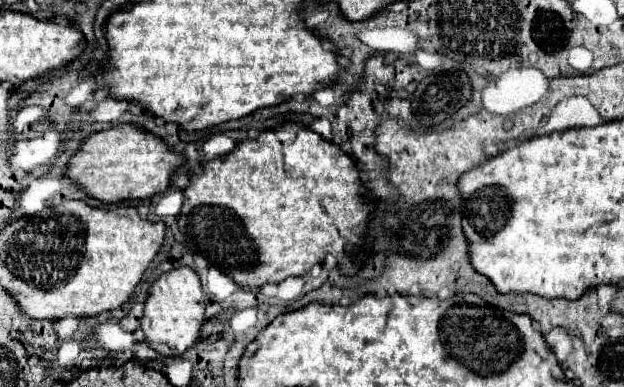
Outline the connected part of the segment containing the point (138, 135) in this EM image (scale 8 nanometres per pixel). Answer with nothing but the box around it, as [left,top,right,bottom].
[66,125,184,203]

